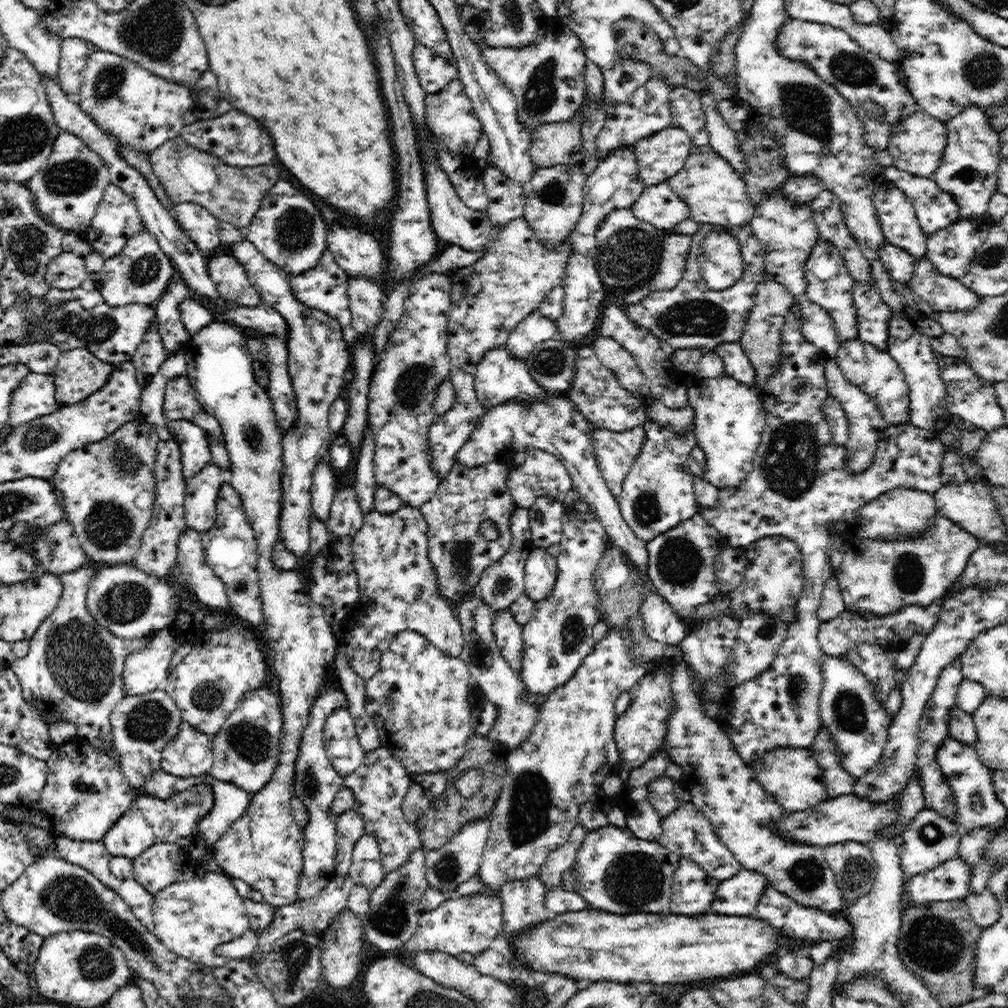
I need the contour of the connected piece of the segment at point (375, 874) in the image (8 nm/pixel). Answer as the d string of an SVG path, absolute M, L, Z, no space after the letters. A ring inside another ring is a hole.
M364 833L357 841L353 850L352 862L348 871L355 885L368 887L372 892L385 877L380 860L380 847L372 833Z

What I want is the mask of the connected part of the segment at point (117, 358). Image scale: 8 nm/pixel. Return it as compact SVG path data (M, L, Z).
M78 299L62 303L57 309L48 309L43 319L35 325L33 330L49 330L49 343L62 351L74 348L88 348L98 360L108 364L118 365L119 362L130 361L147 328L156 321L154 304L128 304L126 306L108 306L102 303L94 308L85 309Z

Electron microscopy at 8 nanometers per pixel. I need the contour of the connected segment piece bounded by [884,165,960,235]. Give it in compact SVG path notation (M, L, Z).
M894 165L885 168L885 181L896 185L911 201L921 229L926 234L938 232L959 220L955 198L940 188L934 178L918 177Z

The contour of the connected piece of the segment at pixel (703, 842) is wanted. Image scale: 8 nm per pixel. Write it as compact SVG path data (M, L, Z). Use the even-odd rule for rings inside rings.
M691 801L684 802L680 808L676 808L674 812L670 812L668 816L662 817L662 835L664 835L664 846L675 852L676 854L692 859L696 864L700 865L700 868L704 870L708 876L715 878L718 881L724 881L732 878L741 869L741 864L735 859L735 856L728 850L728 847L718 838L715 830L712 828L711 822L707 816L704 816L700 812L697 806Z

